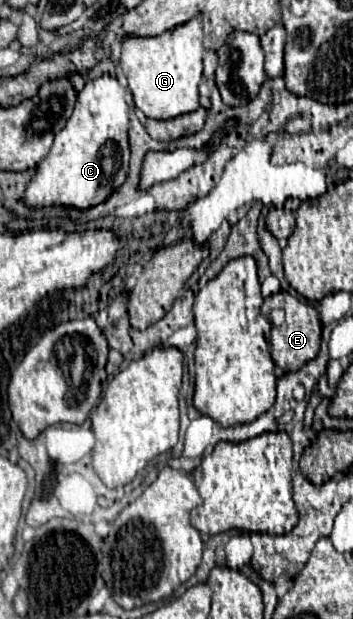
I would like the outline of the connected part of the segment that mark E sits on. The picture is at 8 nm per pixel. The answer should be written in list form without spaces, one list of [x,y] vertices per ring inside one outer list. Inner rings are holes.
[[[279,291],[275,295],[269,295],[261,307],[261,313],[269,317],[271,309],[283,309],[285,311],[285,323],[281,327],[271,329],[271,357],[283,371],[297,371],[297,367],[303,367],[309,363],[309,359],[315,359],[319,351],[321,341],[321,319],[315,307],[311,307],[305,301],[299,301],[297,297],[289,295],[287,291]]]

